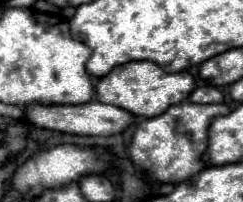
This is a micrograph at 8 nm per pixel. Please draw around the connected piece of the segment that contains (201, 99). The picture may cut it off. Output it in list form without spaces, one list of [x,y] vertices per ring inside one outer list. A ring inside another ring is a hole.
[[[197,87],[191,95],[189,95],[191,103],[223,103],[223,93],[217,87]]]

